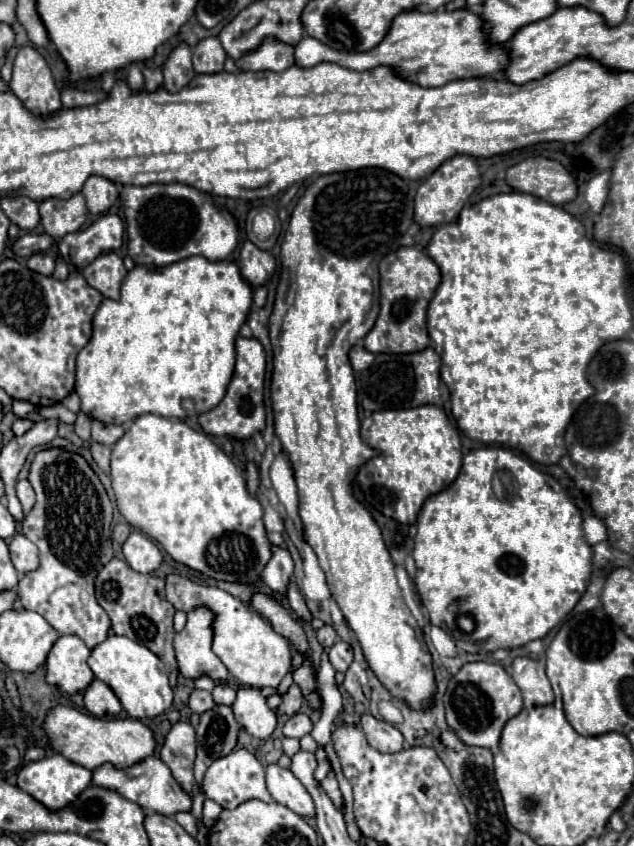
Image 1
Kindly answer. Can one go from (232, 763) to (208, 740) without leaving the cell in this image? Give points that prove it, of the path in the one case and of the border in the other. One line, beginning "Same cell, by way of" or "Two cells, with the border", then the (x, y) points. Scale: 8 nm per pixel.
Two cells, with the border (201, 788), (207, 768), (215, 760), (230, 754), (238, 747)

